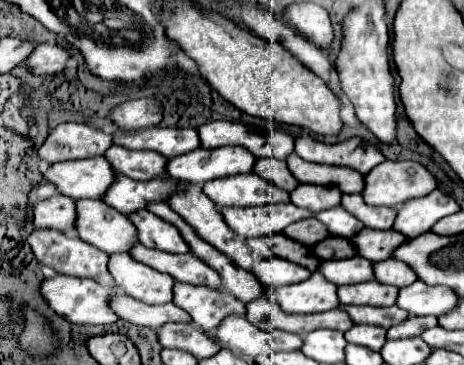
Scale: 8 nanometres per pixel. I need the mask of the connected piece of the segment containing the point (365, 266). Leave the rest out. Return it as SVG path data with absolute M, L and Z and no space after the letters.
M350 257L350 259L330 259L318 265L318 273L322 273L334 285L354 285L364 283L374 277L372 261L364 261L364 257Z

